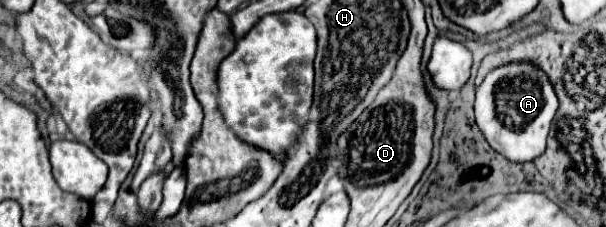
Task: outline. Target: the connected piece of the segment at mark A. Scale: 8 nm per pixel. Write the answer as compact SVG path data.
M511 63L491 71L475 99L475 119L487 143L513 163L535 161L545 151L551 119L559 107L555 91L543 71L529 63Z

